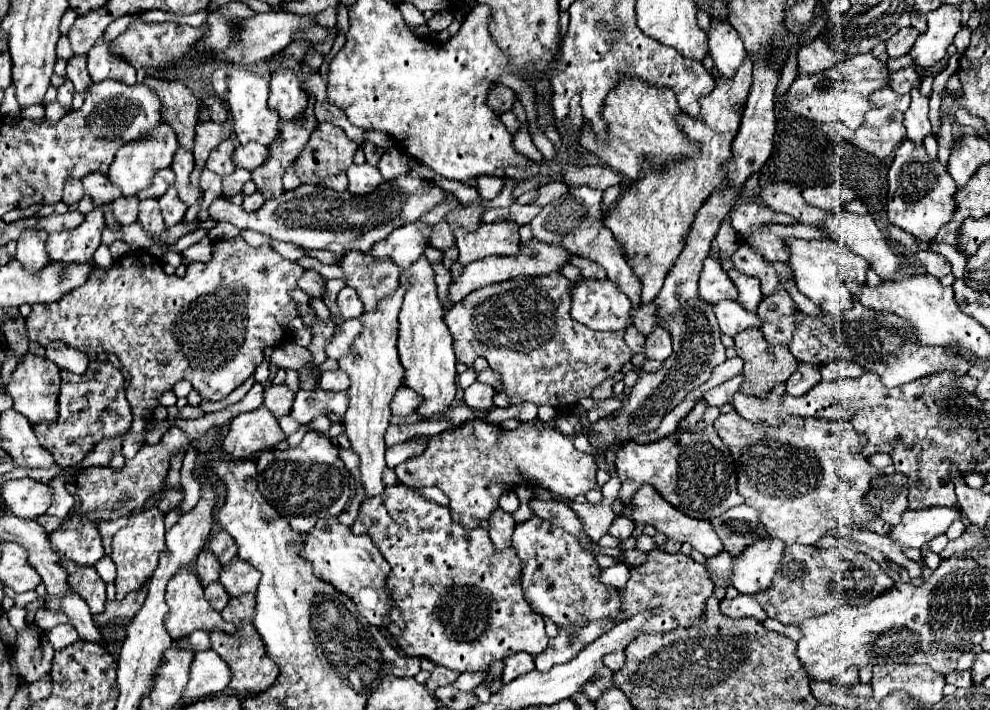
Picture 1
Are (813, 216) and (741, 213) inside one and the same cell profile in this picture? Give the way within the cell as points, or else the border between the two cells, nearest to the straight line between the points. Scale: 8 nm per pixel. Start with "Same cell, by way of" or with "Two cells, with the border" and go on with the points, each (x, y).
Two cells, with the border (759, 201), (773, 208), (776, 212), (783, 212), (793, 216), (799, 223)

